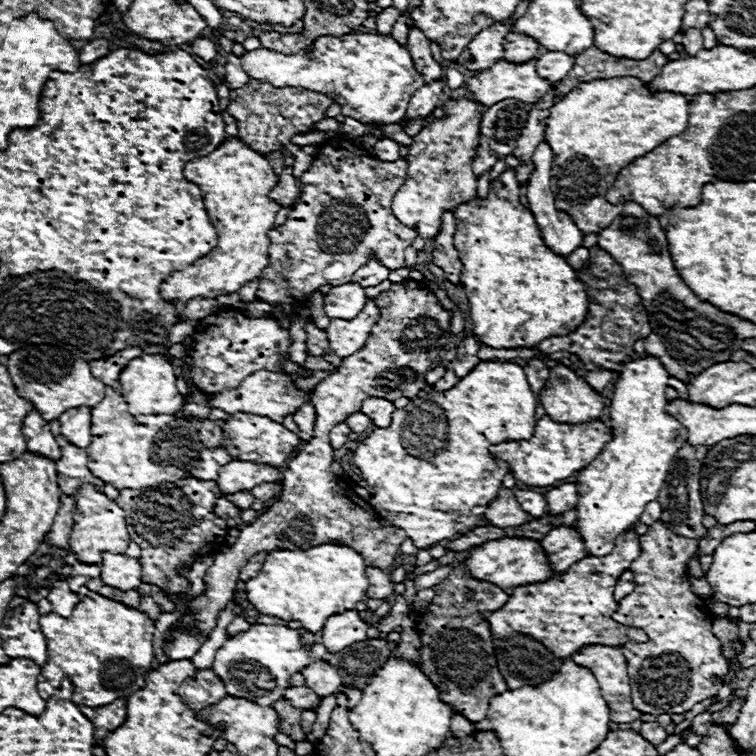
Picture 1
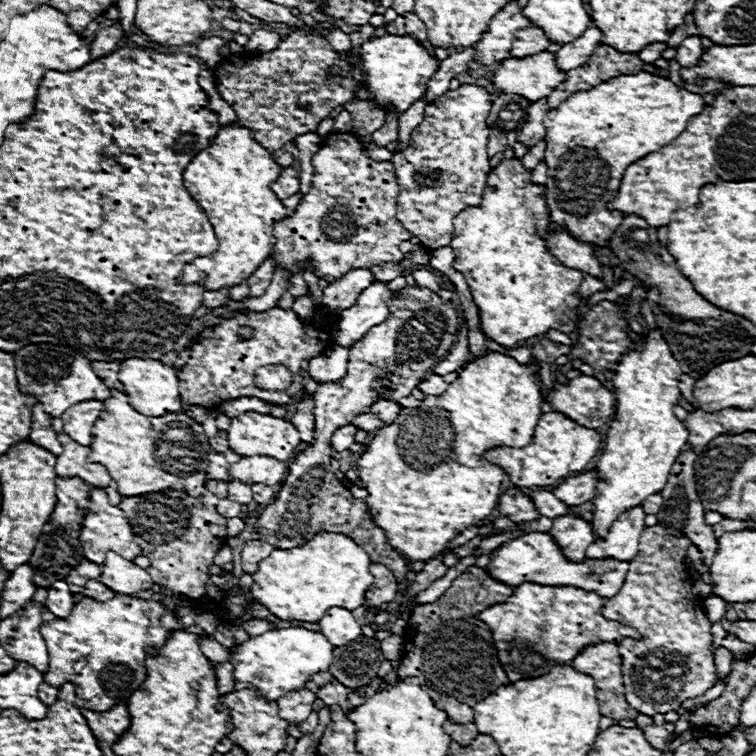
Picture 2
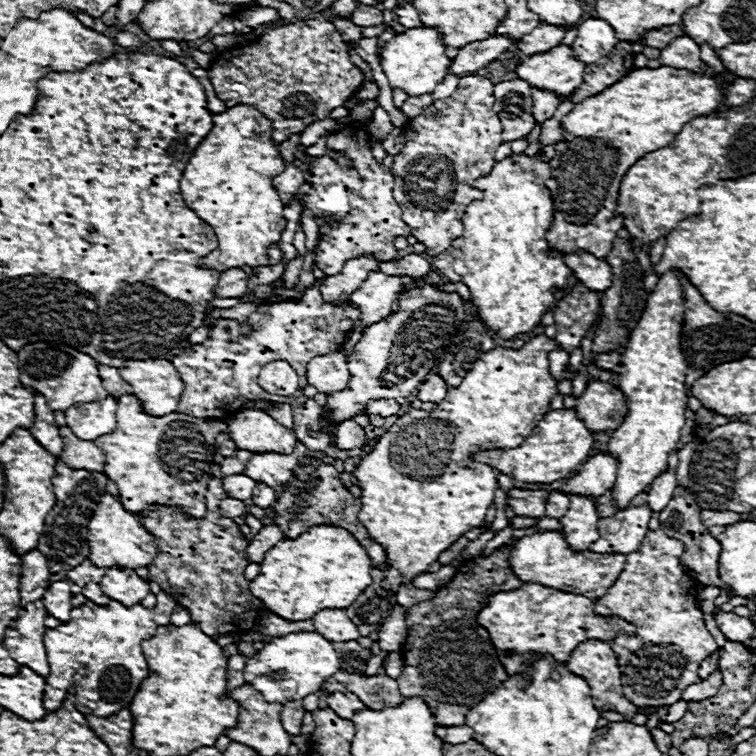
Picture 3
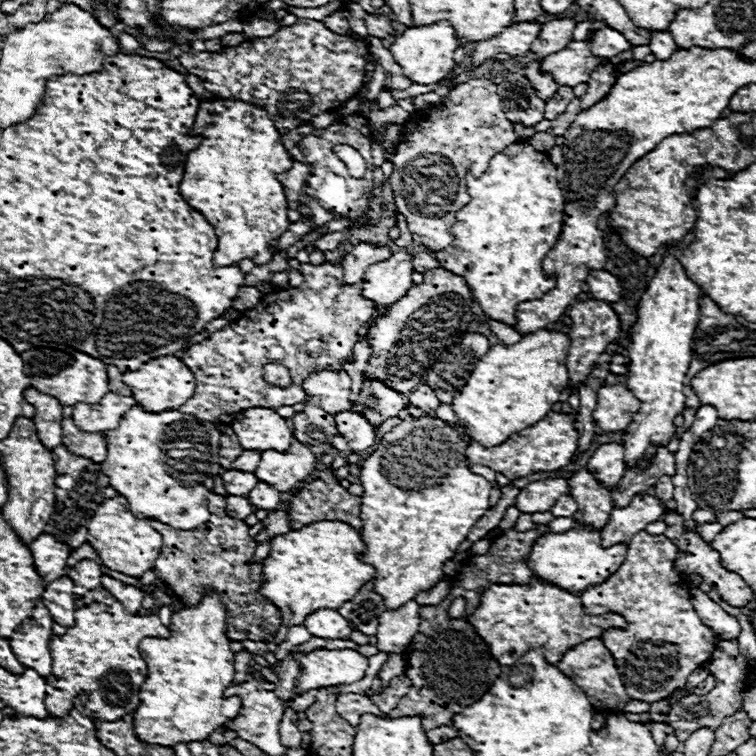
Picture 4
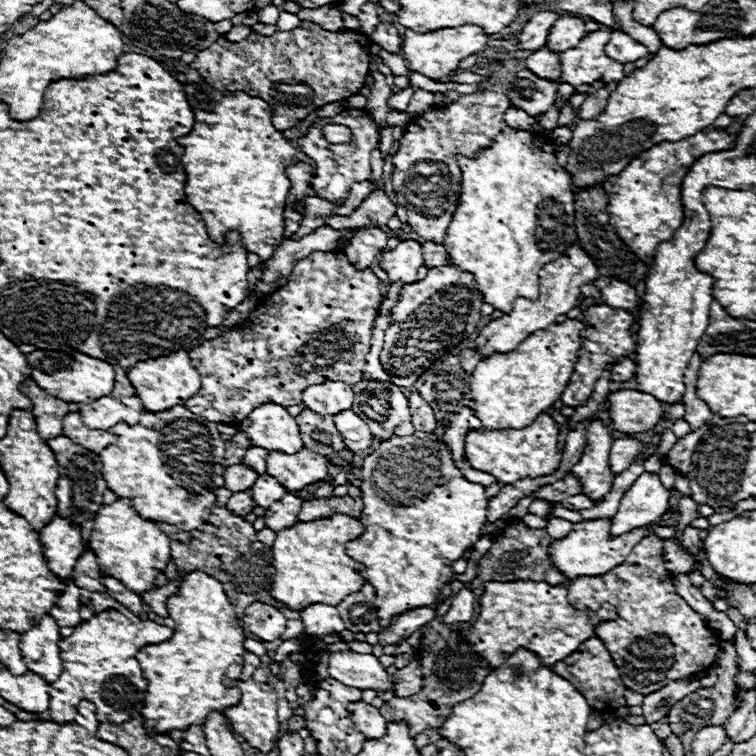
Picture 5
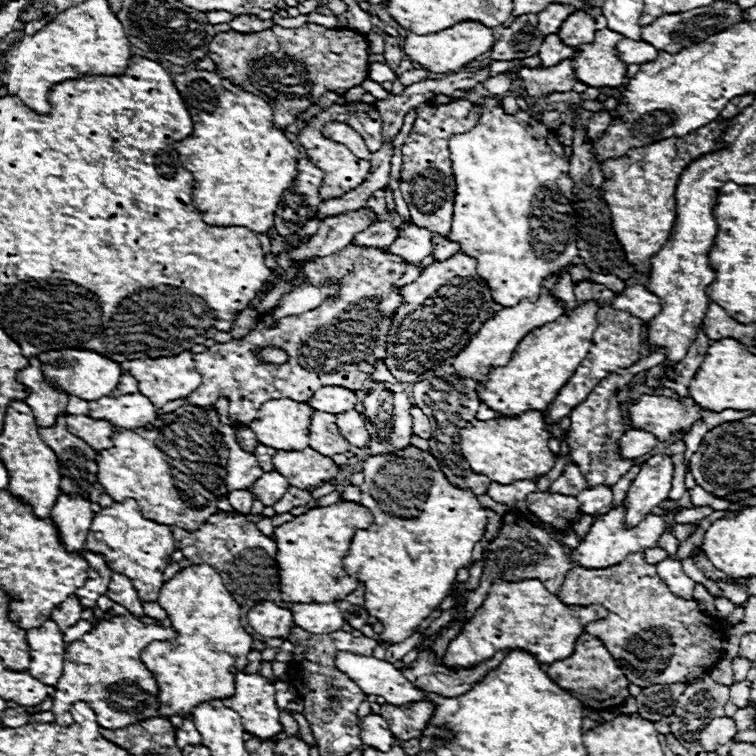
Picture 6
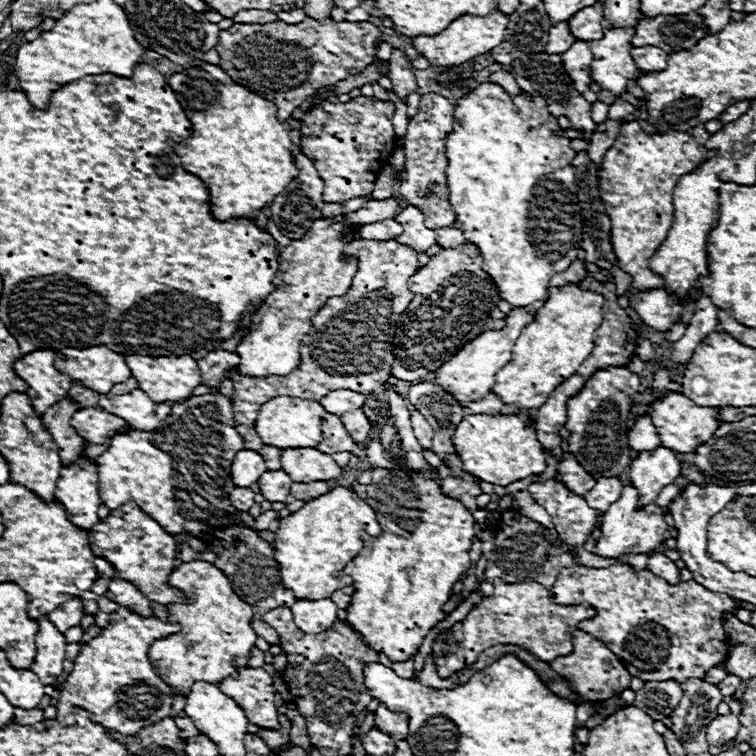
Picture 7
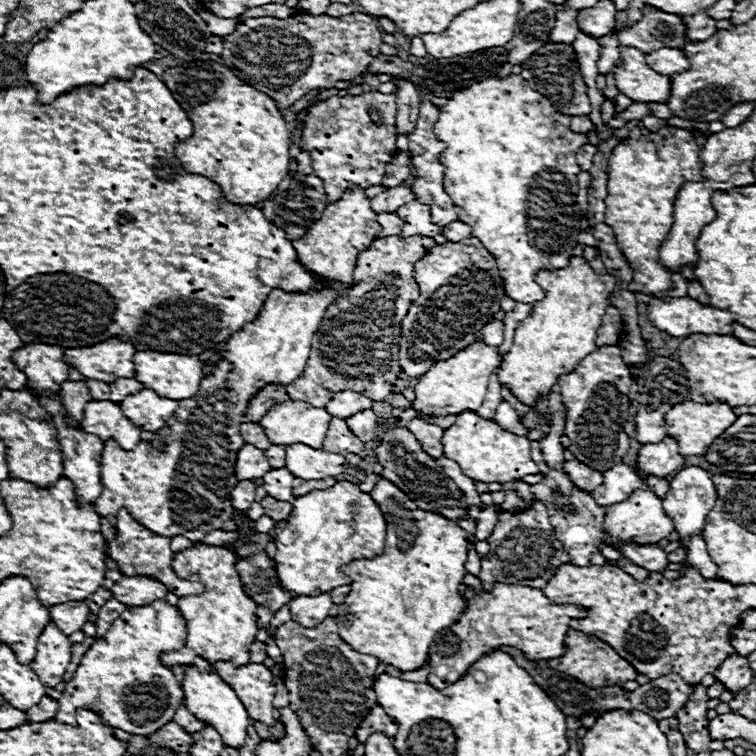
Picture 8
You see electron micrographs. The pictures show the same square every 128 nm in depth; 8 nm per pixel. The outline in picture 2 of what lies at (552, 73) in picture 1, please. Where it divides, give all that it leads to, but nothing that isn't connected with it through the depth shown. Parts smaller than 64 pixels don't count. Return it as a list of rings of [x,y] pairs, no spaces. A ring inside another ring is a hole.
[[[592,24],[592,28],[588,28],[588,32],[584,32],[584,36],[580,40],[576,40],[576,44],[564,44],[558,52],[556,52],[556,66],[564,72],[578,68],[582,64],[588,62],[590,54],[594,52],[594,48],[600,44],[600,30]]]

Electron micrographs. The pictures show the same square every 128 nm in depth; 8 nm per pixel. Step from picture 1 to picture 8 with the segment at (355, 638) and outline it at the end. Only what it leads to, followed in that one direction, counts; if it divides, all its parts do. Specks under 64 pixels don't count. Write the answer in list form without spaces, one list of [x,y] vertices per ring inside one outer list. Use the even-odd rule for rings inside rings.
[[[330,594],[320,596],[296,596],[290,602],[290,614],[292,620],[298,622],[304,628],[314,628],[324,618],[328,618],[328,610],[332,606]]]

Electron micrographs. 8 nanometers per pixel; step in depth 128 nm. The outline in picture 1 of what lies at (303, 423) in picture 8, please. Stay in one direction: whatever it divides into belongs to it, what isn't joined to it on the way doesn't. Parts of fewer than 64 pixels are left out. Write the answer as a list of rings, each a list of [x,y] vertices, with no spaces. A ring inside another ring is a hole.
[[[236,412],[232,414],[226,424],[224,424],[224,448],[232,458],[238,460],[248,460],[248,462],[258,462],[258,464],[268,464],[274,468],[288,464],[288,460],[296,454],[296,448],[300,444],[300,438],[292,434],[288,428],[284,428],[278,422],[272,422],[264,416],[248,414],[248,412]]]

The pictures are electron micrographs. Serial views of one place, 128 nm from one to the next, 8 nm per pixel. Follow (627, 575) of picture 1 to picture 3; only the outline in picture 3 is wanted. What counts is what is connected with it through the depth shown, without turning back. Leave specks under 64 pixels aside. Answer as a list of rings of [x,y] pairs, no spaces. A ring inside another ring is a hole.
[[[536,532],[536,534],[520,538],[514,544],[508,562],[514,574],[522,582],[536,582],[548,588],[576,592],[584,596],[590,594],[594,598],[600,598],[618,580],[620,572],[624,570],[626,556],[624,554],[596,554],[590,550],[574,554],[560,532]]]

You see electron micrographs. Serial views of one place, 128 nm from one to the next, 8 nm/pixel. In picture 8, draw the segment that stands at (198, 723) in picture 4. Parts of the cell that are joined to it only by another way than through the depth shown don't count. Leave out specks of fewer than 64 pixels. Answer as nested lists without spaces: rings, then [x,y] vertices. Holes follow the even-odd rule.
[[[194,544],[190,550],[182,550],[176,554],[176,560],[172,560],[172,570],[176,572],[178,578],[184,580],[194,580],[194,582],[202,582],[204,584],[204,594],[200,596],[188,596],[188,598],[180,598],[178,602],[178,610],[186,620],[186,646],[178,651],[163,652],[160,656],[160,662],[168,668],[174,668],[178,664],[182,666],[190,666],[192,664],[192,656],[200,656],[204,660],[210,662],[210,666],[214,666],[218,660],[222,662],[232,662],[236,666],[248,664],[248,652],[250,646],[254,642],[254,636],[258,632],[256,628],[256,620],[254,620],[254,612],[258,608],[258,604],[254,600],[248,600],[246,592],[242,590],[240,584],[240,576],[236,574],[234,566],[236,566],[238,556],[234,556],[228,548],[224,546],[208,546],[208,544]]]

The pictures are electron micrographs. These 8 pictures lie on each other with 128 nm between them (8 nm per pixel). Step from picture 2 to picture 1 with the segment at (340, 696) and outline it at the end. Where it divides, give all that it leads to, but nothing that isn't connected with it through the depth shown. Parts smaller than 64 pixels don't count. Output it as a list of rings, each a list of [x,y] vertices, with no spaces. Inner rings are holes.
[[[318,660],[316,664],[310,664],[302,670],[302,676],[306,680],[306,686],[312,688],[318,696],[332,696],[342,692],[342,680],[334,666],[330,666],[328,660]]]

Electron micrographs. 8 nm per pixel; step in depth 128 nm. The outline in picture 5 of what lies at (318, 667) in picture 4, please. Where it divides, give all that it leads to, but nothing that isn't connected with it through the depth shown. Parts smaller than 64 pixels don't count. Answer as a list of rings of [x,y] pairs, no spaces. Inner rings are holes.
[[[352,650],[334,652],[328,660],[328,674],[330,678],[360,690],[372,688],[386,692],[394,688],[390,676],[372,654],[358,654]]]

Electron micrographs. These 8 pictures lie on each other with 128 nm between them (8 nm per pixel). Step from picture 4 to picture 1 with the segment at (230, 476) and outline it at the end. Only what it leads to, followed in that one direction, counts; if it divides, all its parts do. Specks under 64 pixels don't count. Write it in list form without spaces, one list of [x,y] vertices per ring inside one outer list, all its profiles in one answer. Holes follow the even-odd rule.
[[[236,492],[236,494],[228,496],[228,500],[230,500],[234,506],[238,506],[240,510],[246,510],[246,508],[250,508],[250,506],[252,506],[254,496],[252,496],[250,492]]]

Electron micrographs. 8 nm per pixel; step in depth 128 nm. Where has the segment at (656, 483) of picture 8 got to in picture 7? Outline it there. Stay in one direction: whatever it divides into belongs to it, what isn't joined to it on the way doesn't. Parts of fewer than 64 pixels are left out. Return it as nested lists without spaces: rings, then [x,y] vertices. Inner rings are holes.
[[[670,484],[668,488],[664,488],[662,492],[660,492],[660,496],[654,500],[654,504],[658,504],[660,508],[666,508],[674,498],[676,498],[676,494],[680,492],[680,486],[676,486],[676,484]]]

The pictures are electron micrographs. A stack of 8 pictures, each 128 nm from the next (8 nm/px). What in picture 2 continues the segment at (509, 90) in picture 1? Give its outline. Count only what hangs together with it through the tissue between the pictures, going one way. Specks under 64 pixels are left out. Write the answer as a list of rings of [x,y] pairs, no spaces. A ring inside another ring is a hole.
[[[538,52],[536,56],[526,56],[524,60],[504,60],[492,74],[492,86],[496,92],[520,94],[530,102],[550,96],[560,82],[564,82],[564,72],[554,64],[554,54]]]

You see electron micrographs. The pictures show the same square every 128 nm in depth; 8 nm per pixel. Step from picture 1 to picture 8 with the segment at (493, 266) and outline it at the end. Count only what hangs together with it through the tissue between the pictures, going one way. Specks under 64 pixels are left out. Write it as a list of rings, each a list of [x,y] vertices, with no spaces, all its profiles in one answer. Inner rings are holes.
[[[510,74],[508,78],[504,80],[498,80],[498,78],[488,78],[484,82],[478,82],[470,88],[464,88],[460,92],[456,92],[440,110],[440,120],[436,122],[436,136],[438,140],[446,142],[446,150],[444,154],[440,156],[442,164],[444,164],[444,192],[448,192],[448,196],[452,198],[454,202],[454,208],[458,212],[458,220],[468,224],[472,228],[472,236],[476,236],[484,248],[496,258],[496,264],[498,264],[498,270],[500,270],[500,276],[504,280],[504,292],[506,296],[510,296],[512,300],[516,302],[526,302],[526,304],[534,304],[538,300],[544,298],[544,292],[542,288],[534,282],[534,276],[538,270],[560,270],[560,268],[566,268],[570,258],[572,258],[572,250],[574,246],[578,244],[576,238],[580,234],[580,212],[578,212],[578,206],[576,206],[576,194],[578,194],[578,172],[580,172],[580,166],[576,164],[576,152],[580,150],[580,146],[588,144],[588,138],[584,134],[576,134],[568,128],[570,124],[570,116],[564,116],[564,114],[556,114],[556,110],[552,108],[550,100],[546,100],[542,94],[534,92],[530,88],[530,84],[520,76],[520,74]],[[550,182],[556,182],[558,184],[558,192],[552,192],[550,188]]]

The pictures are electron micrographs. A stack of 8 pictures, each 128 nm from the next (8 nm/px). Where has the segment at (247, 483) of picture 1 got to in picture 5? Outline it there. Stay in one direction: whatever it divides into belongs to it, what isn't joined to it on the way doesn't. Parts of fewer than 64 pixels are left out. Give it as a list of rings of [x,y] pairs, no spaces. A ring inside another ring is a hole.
[[[302,448],[296,454],[272,450],[266,456],[266,474],[274,476],[286,492],[296,492],[308,484],[326,480],[328,460],[308,448]]]

